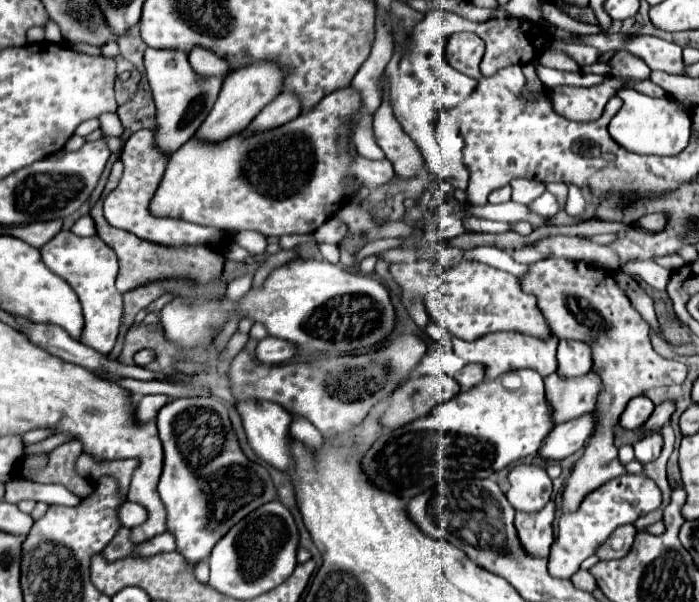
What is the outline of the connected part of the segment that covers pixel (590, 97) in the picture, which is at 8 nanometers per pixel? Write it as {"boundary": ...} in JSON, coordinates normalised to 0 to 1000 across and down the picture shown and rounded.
{"boundary":[[[867,126],[860,143],[845,146],[823,146],[823,143],[797,143],[785,150],[794,186],[805,189],[811,199],[843,203],[854,199],[863,189],[863,179],[880,153],[893,145],[890,133],[880,133],[877,126]]]}

